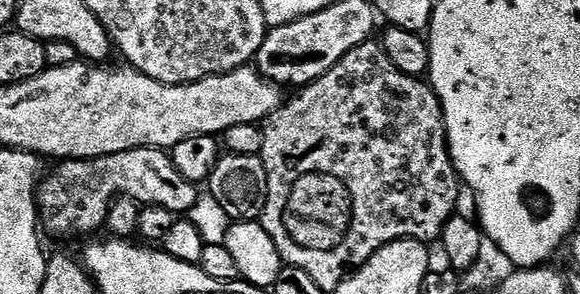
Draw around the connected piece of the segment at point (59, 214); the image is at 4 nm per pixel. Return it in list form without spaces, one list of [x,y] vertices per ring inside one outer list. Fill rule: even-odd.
[[[154,146],[132,148],[99,158],[68,158],[55,166],[58,167],[39,181],[36,201],[41,229],[58,238],[101,231],[115,198],[131,198],[142,206],[168,208],[168,212],[182,216],[189,212],[200,193],[195,183],[184,180],[169,153]]]

